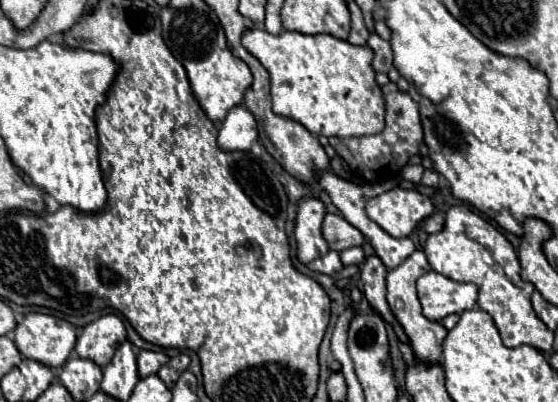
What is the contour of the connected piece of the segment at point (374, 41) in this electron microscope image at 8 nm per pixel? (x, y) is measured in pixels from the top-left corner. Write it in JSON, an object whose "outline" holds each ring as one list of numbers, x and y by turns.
{"outline":[[371,35,367,45,373,49,375,57,373,57,373,69,375,71,381,71,381,73,387,73,391,67,393,67,393,51,391,51,391,45,389,41,383,41,379,39,379,35]]}

